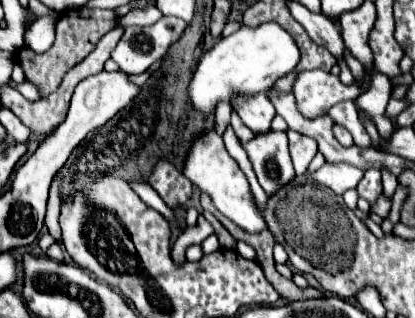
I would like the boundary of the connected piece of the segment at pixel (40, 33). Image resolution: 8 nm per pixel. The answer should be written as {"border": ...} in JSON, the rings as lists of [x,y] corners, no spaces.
{"border":[[[42,16],[24,34],[24,44],[28,44],[34,52],[44,52],[48,50],[55,40],[56,18]]]}

